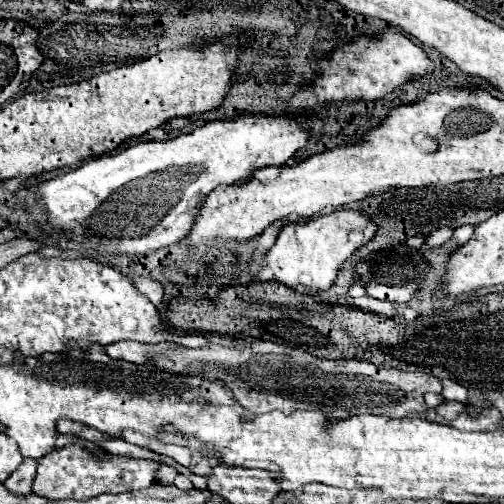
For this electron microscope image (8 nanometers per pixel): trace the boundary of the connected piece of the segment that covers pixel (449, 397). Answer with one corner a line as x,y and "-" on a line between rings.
444,379
442,381
442,397
446,401
460,401
460,403
466,403
466,395
468,395
468,389
460,383
454,383
450,379

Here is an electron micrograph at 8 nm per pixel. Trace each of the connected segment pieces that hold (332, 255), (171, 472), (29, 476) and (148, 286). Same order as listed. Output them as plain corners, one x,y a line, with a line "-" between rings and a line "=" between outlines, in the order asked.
336,209
330,215
320,215
304,223
288,223
264,255
262,269
270,269
274,273
274,281
292,289
304,287
312,291
326,291
334,285
342,263
368,243
374,237
374,231
376,225
360,211
352,209
=
163,464
162,468
156,472
156,480
160,485
169,485
173,484
173,481
177,475
178,472
174,469
174,467
=
24,461
2,485
14,493
14,495
30,495
32,493
32,481
36,477
36,461
=
130,275
130,279
138,285
140,293
144,293
144,295
160,309
160,303
162,303
162,299
164,299
164,287
162,287
162,283
152,281
152,279
148,279
148,277
136,277
136,275

